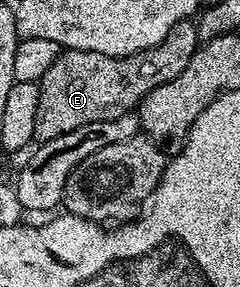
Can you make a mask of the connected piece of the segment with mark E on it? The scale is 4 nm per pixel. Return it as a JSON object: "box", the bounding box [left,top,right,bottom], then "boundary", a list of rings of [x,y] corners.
{"box":[35,20,198,142],"boundary":[[[193,20],[181,21],[168,31],[164,40],[155,49],[145,49],[127,57],[100,55],[96,51],[80,51],[67,49],[59,52],[56,63],[44,71],[39,87],[39,106],[36,107],[35,133],[39,142],[51,141],[60,135],[68,135],[68,131],[76,131],[76,127],[84,127],[84,123],[100,123],[111,121],[120,115],[137,110],[138,105],[160,83],[168,83],[188,67],[188,59],[198,50],[198,27]]]}

